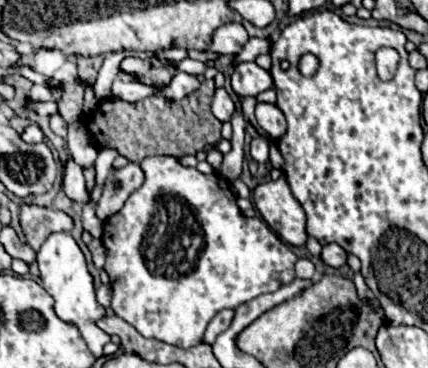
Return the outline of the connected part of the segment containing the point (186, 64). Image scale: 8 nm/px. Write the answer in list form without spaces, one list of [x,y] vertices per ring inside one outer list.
[[[189,57],[182,60],[181,62],[178,62],[174,64],[175,68],[178,71],[185,72],[191,75],[203,75],[207,65],[203,62],[193,60]]]

